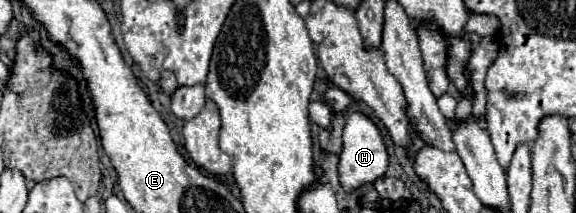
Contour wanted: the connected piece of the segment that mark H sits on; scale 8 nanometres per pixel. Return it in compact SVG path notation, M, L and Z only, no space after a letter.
M353 112L343 128L343 150L339 154L339 182L343 190L353 192L363 184L373 184L377 178L385 174L385 170L387 170L387 152L377 126L361 112Z

